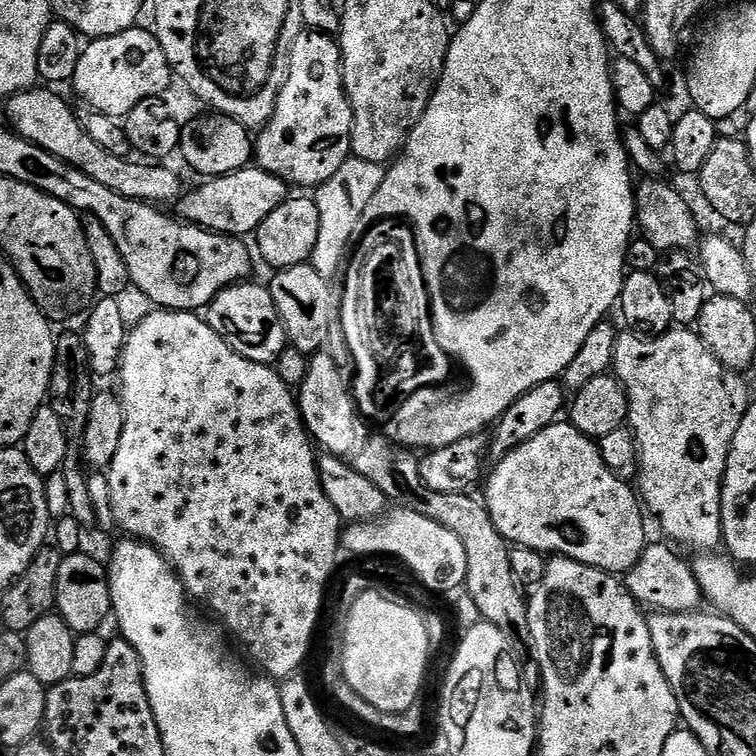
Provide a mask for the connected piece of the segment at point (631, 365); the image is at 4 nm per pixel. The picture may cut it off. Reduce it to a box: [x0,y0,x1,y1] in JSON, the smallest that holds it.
[612,326,750,550]

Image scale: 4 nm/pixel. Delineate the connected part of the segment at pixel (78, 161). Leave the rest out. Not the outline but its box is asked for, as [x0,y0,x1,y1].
[7,86,181,202]

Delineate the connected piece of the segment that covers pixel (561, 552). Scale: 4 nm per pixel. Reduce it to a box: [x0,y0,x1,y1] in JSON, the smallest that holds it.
[482,422,650,574]

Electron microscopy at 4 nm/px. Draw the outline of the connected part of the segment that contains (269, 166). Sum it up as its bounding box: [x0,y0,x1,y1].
[254,30,352,189]

